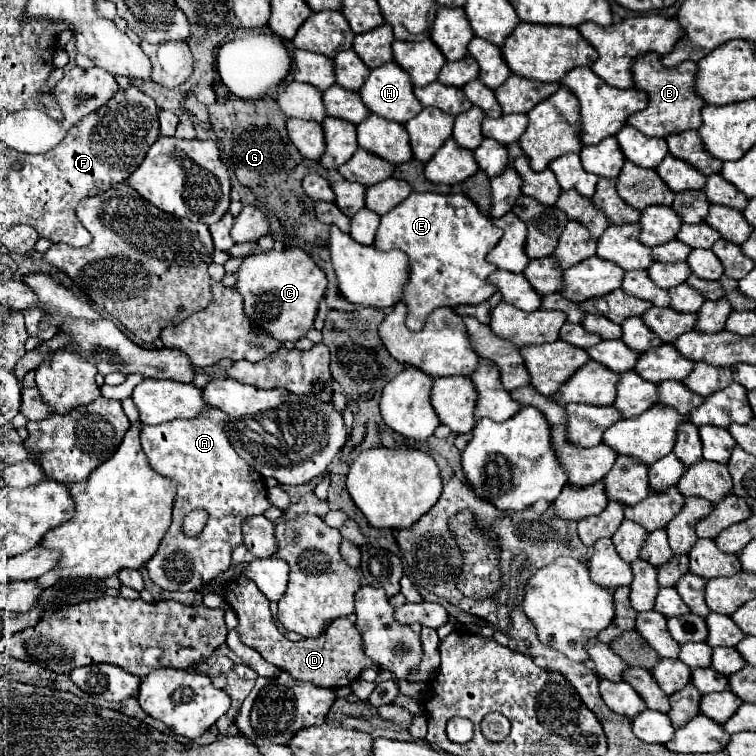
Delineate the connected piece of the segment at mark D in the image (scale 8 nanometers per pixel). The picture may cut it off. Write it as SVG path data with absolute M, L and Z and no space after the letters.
M239 575L221 587L225 593L225 601L229 605L233 605L233 611L237 613L237 619L239 619L237 629L241 633L243 643L247 643L249 647L259 651L265 661L291 673L295 679L313 683L317 687L337 689L337 687L351 685L355 679L359 679L363 669L367 669L367 667L377 669L377 665L369 657L365 657L363 639L355 625L355 619L357 619L355 615L333 621L333 625L329 625L329 629L325 633L321 633L321 637L317 637L317 639L303 639L299 643L293 643L277 631L275 623L271 621L269 599L257 589L255 583L251 583L249 579Z

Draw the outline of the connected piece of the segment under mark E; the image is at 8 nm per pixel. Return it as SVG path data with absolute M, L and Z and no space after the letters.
M413 191L381 217L373 245L381 251L401 249L409 257L409 279L401 299L407 305L405 325L409 331L419 331L425 317L437 307L479 305L497 291L493 285L487 285L489 273L497 267L487 263L485 255L497 245L501 235L501 229L493 227L491 219L481 215L465 195Z

